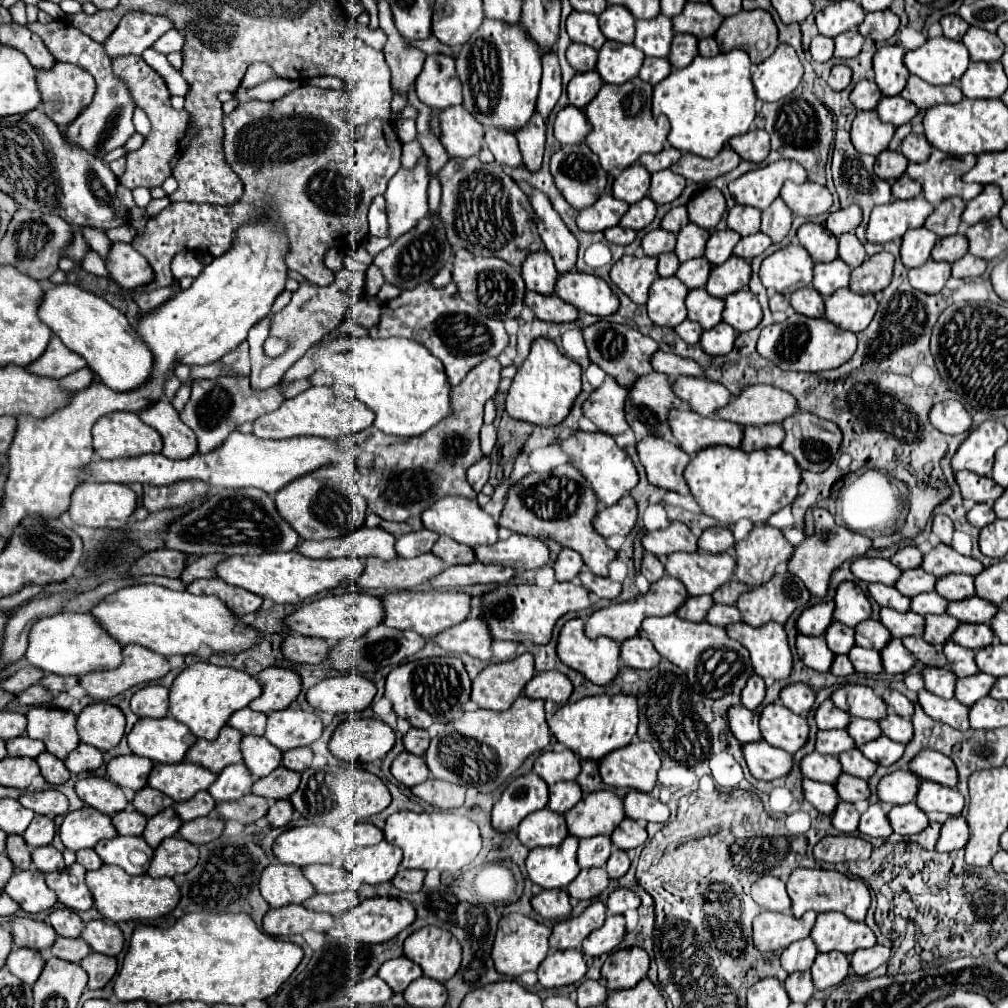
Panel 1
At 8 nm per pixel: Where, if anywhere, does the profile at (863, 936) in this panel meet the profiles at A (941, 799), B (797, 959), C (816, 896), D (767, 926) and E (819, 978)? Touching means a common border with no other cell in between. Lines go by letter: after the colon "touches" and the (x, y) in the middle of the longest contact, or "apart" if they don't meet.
A: apart
B: touches (813, 943)
C: touches (842, 913)
D: touches (813, 925)
E: touches (833, 951)

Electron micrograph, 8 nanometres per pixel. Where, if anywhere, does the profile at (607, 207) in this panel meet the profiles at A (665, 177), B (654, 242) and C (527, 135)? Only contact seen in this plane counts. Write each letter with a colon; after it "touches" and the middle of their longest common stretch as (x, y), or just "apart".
A: apart
B: apart
C: apart

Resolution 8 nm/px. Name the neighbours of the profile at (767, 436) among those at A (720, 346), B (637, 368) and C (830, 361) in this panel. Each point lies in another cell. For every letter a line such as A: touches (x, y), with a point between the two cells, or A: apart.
A: apart
B: apart
C: apart

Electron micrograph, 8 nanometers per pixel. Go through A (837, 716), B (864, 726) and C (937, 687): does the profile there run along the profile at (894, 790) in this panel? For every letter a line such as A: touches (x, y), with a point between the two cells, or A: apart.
A: apart
B: apart
C: apart

